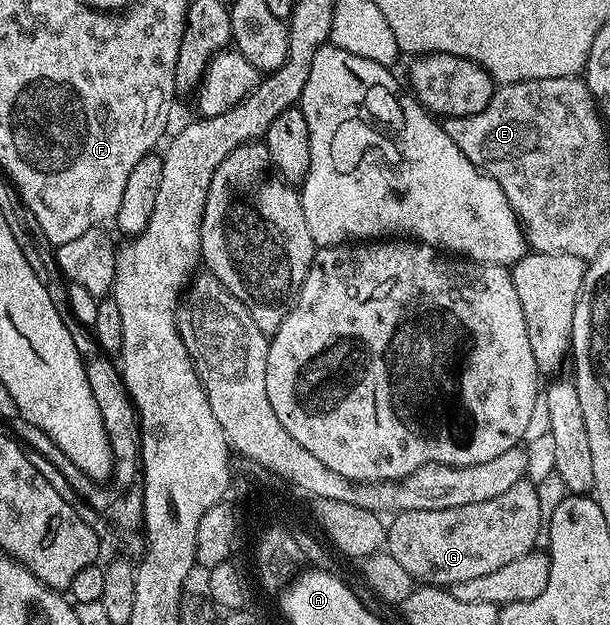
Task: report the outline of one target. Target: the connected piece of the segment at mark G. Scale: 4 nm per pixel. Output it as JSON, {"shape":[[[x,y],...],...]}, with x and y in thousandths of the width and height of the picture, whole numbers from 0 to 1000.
{"shape":[[[857,768],[839,774],[833,787],[820,787],[807,800],[787,806],[767,806],[748,813],[728,813],[715,819],[662,816],[644,824],[646,837],[638,837],[633,850],[631,878],[662,907],[674,925],[692,934],[741,941],[749,930],[775,928],[780,922],[798,922],[846,898],[849,891],[874,882],[884,872],[882,853],[889,840],[885,832],[885,800],[882,781],[874,770]]]}

